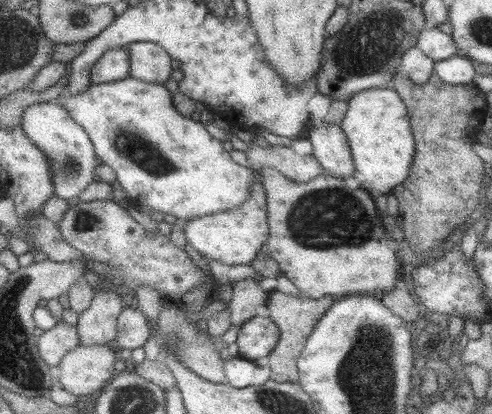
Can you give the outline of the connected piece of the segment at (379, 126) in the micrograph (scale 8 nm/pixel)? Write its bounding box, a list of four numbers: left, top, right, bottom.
[340,86,416,195]

